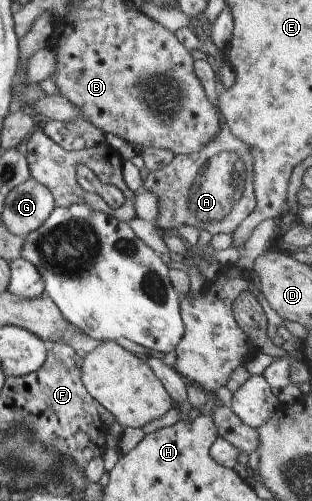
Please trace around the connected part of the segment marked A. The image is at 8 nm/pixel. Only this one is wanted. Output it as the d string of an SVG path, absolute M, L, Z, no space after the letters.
M219 116L218 132L199 150L189 155L177 154L161 169L150 171L142 182L141 189L149 190L158 199L158 224L163 232L175 232L179 225L192 225L211 235L229 234L253 213L256 199L252 188L253 158L251 149L240 145L239 141L230 133L230 129L223 117Z

